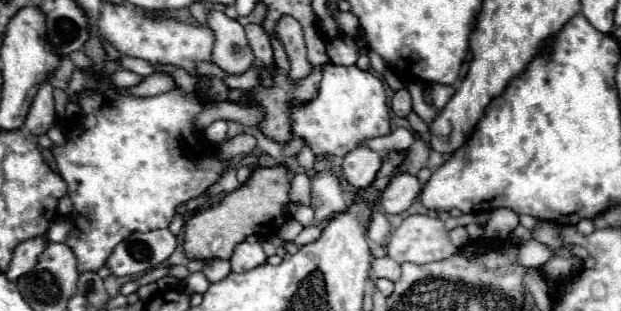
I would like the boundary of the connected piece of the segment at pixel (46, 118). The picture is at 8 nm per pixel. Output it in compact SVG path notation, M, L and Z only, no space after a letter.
M43 83L39 93L35 95L35 101L27 113L25 127L33 135L43 135L55 121L55 101L53 101L53 87L49 83Z

